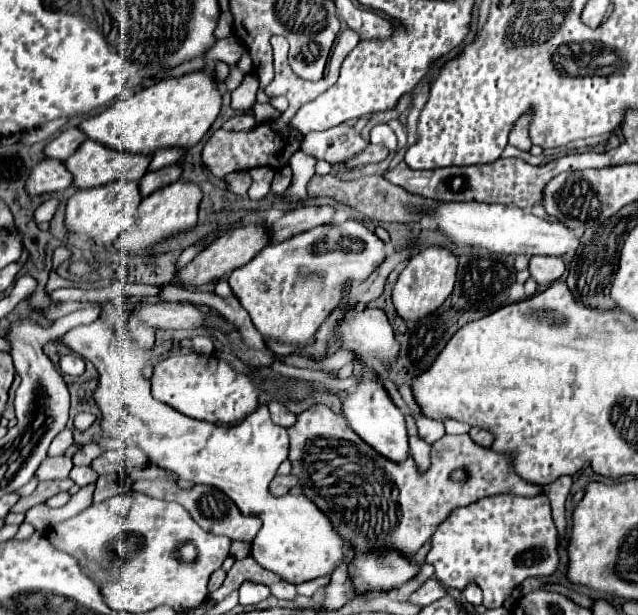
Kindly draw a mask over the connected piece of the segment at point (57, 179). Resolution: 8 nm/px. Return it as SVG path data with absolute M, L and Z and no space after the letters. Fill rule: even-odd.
M43 159L33 169L25 183L27 195L43 195L63 191L71 185L71 173L57 159Z

